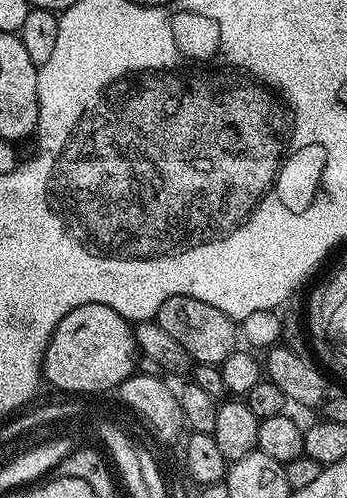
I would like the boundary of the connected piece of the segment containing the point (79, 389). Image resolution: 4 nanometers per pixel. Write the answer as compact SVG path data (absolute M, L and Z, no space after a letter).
M81 304L59 321L43 354L42 377L71 396L99 396L102 390L114 391L137 370L137 347L132 323L105 304Z

